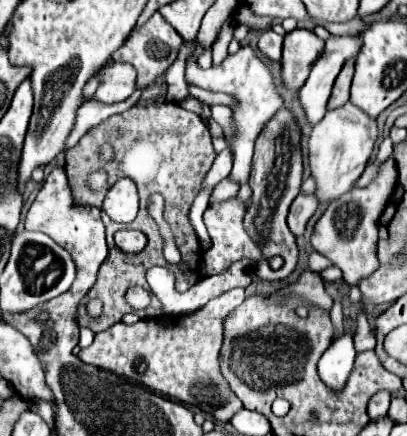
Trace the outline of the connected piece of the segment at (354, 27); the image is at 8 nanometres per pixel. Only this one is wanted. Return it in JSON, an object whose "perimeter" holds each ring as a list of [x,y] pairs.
{"perimeter":[[[360,17],[348,21],[348,23],[322,23],[332,35],[360,35],[364,29],[370,27],[370,23],[362,21]]]}

